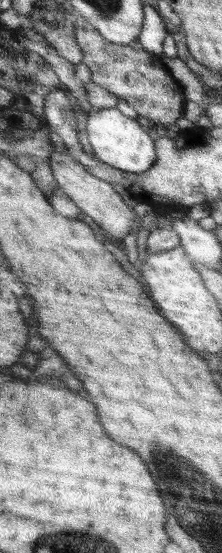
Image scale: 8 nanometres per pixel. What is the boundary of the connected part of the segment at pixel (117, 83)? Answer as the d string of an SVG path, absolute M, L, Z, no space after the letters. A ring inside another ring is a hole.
M81 17L74 21L74 36L83 52L81 63L91 71L91 82L125 99L140 118L149 117L156 125L177 122L182 117L186 102L183 89L167 71L159 55L145 51L138 42L129 45L110 43Z

